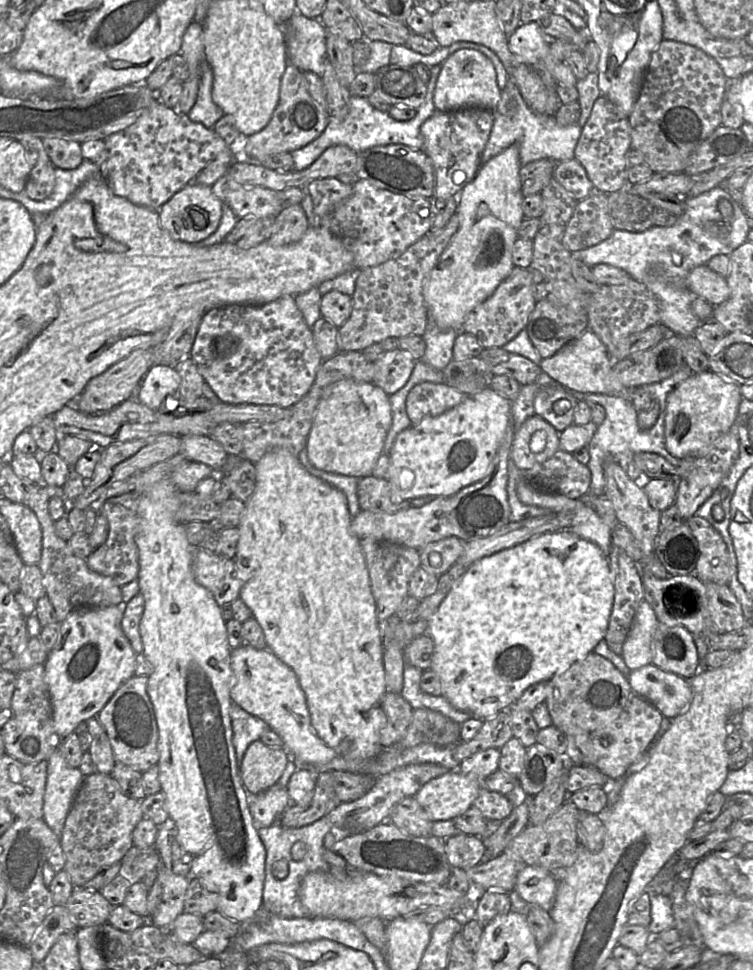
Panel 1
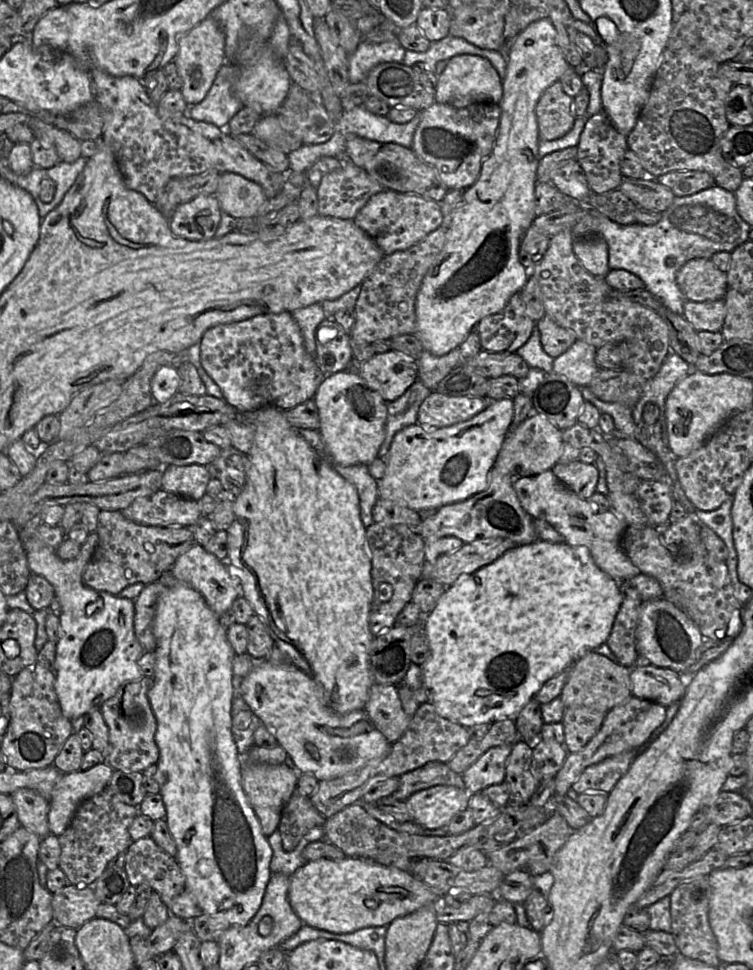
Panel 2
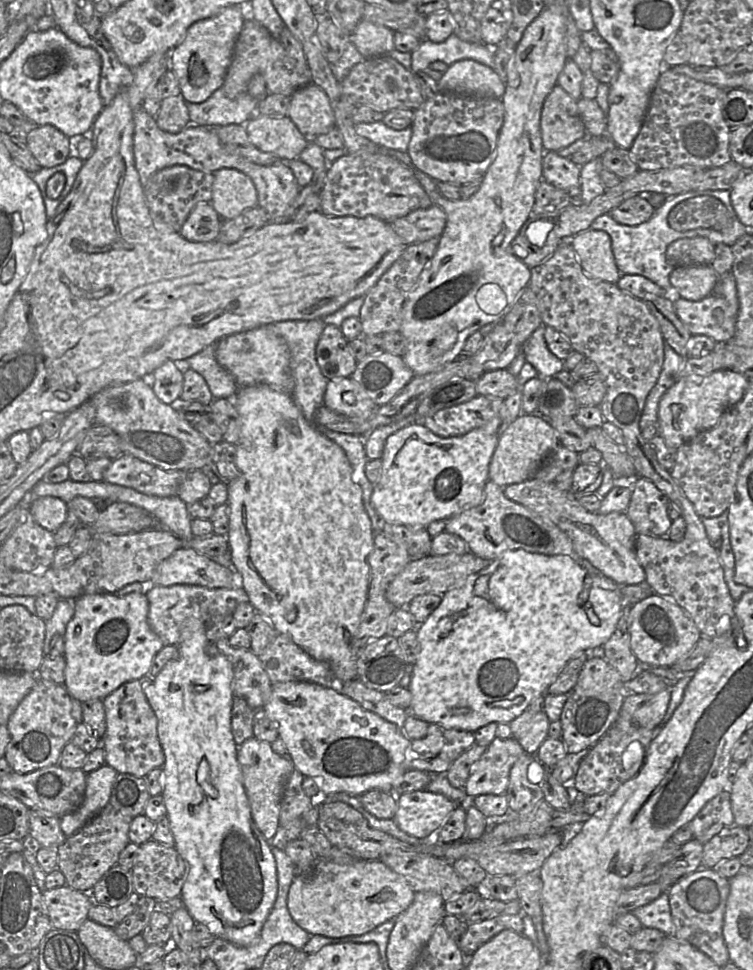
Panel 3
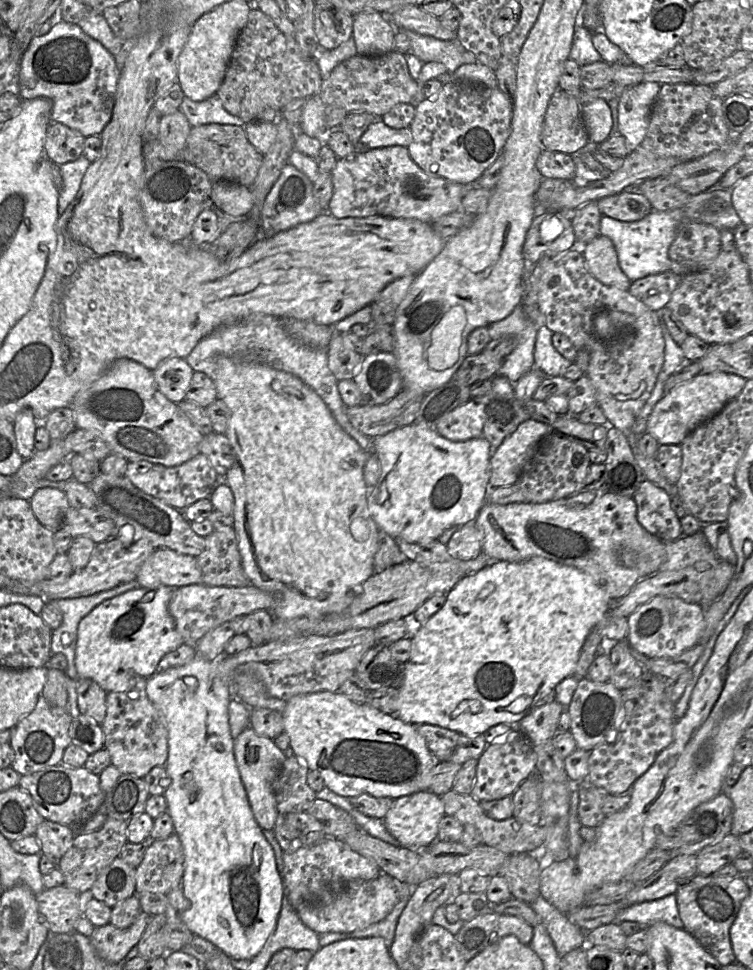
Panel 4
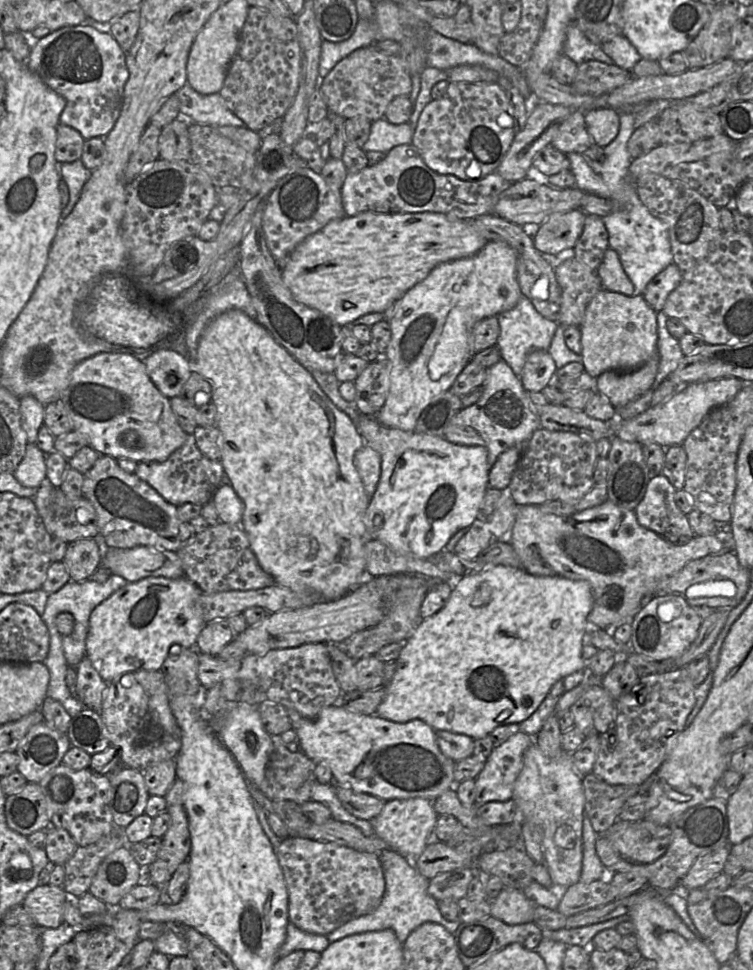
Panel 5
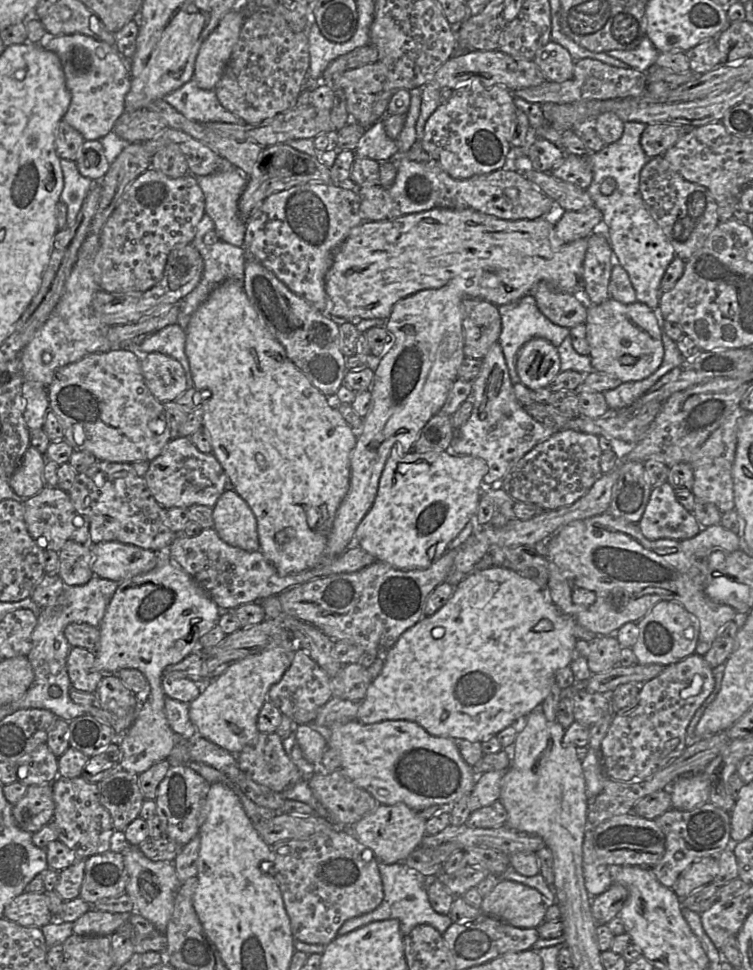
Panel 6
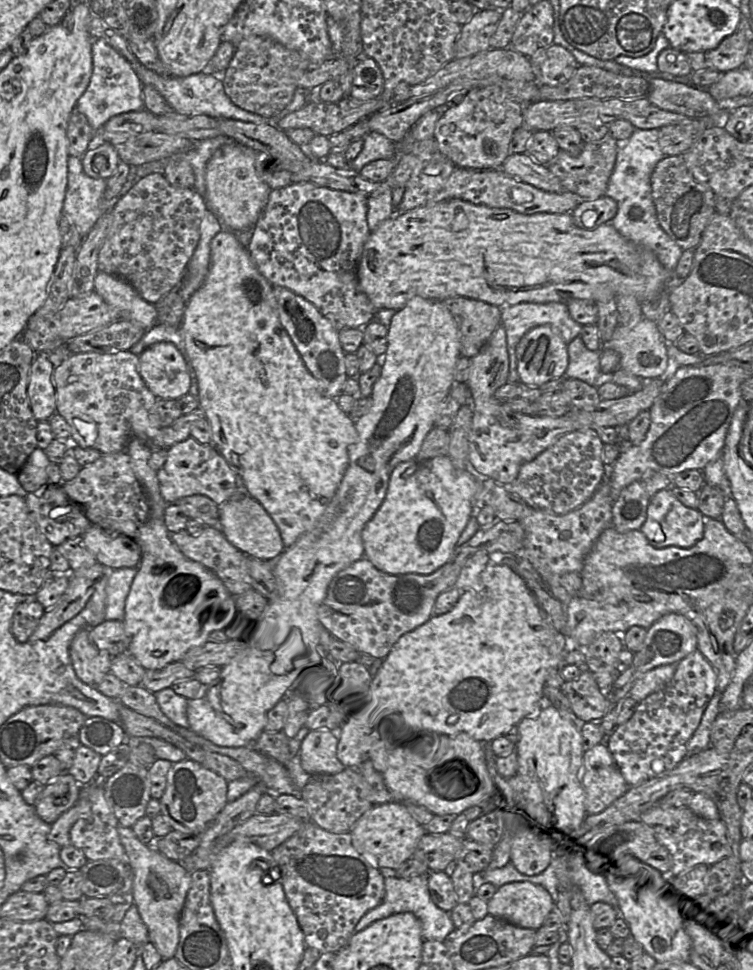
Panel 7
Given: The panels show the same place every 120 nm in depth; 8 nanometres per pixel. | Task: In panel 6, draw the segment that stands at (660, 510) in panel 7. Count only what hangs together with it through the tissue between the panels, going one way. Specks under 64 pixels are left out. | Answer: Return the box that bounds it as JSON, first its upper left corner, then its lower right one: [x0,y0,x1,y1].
[638,481,702,540]

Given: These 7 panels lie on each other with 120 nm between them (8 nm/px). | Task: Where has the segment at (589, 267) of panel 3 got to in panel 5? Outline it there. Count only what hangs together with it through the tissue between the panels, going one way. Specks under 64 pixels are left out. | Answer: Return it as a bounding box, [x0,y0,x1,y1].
[596,247,635,296]

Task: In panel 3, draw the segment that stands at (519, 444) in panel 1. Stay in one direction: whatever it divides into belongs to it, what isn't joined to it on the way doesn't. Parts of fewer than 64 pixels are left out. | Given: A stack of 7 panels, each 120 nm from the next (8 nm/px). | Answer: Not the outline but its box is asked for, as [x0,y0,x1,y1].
[489,411,560,487]

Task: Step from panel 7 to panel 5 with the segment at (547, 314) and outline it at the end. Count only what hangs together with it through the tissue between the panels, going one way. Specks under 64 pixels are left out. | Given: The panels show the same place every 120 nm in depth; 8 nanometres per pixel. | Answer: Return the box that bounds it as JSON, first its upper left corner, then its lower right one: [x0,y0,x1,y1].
[496,295,558,378]

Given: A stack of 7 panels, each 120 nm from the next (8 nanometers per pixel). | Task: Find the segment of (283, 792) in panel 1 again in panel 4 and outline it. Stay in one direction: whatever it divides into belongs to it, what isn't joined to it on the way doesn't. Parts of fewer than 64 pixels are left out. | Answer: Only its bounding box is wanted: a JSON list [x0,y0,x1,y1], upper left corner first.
[234,726,286,830]

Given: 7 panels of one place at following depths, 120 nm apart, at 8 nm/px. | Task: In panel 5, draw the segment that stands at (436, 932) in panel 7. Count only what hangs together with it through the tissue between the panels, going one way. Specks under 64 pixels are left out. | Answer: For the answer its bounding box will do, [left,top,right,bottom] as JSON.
[327,849,461,943]

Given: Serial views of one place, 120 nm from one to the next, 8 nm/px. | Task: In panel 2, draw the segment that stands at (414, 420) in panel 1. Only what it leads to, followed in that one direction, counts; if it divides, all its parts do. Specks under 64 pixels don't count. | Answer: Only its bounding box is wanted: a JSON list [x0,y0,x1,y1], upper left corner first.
[417,391,489,428]

